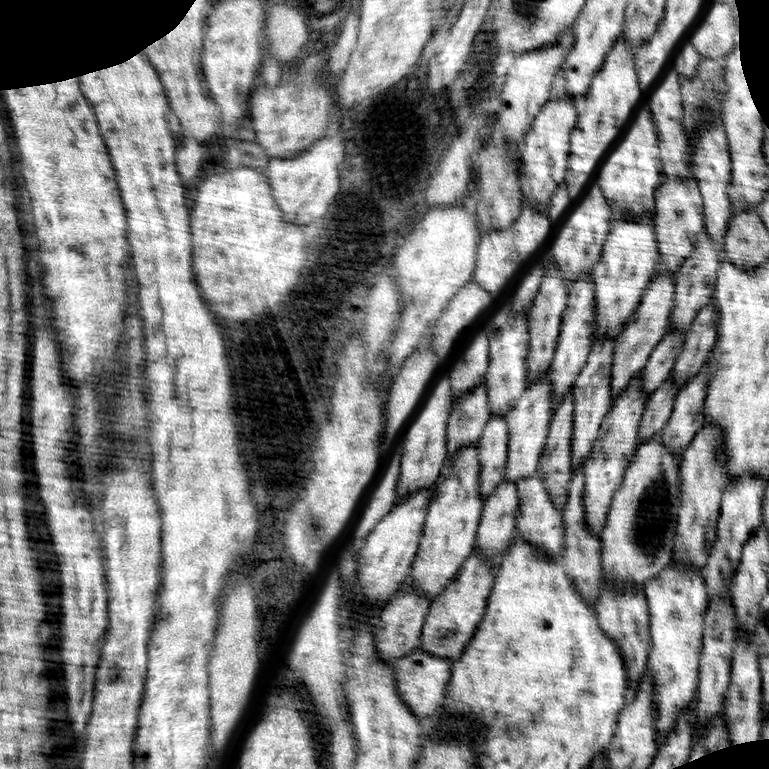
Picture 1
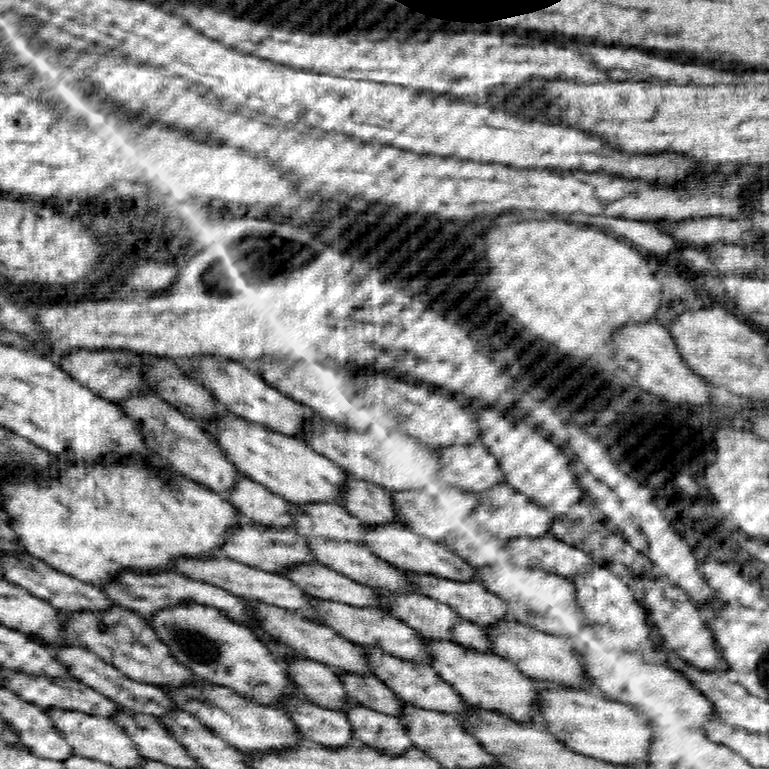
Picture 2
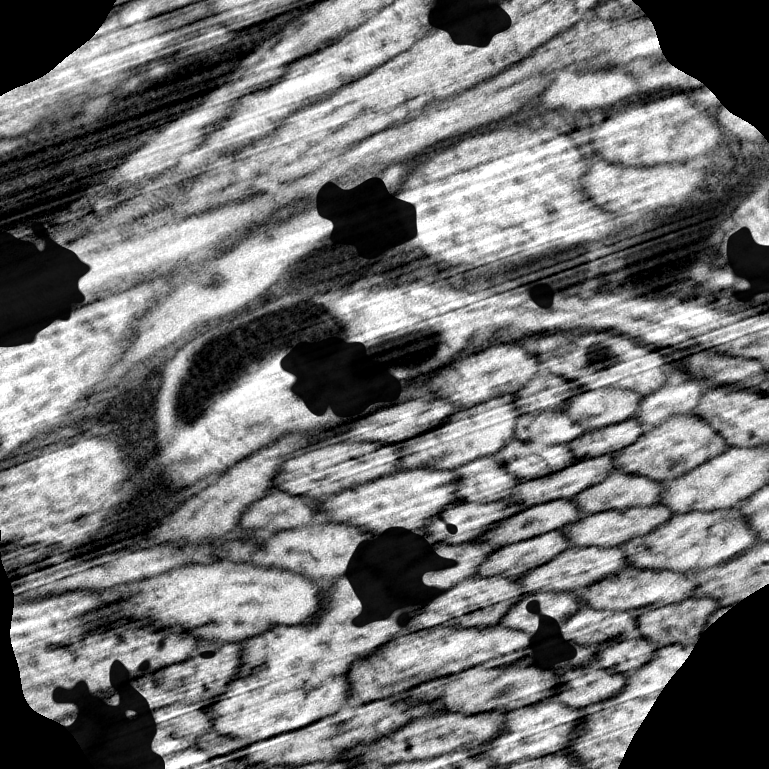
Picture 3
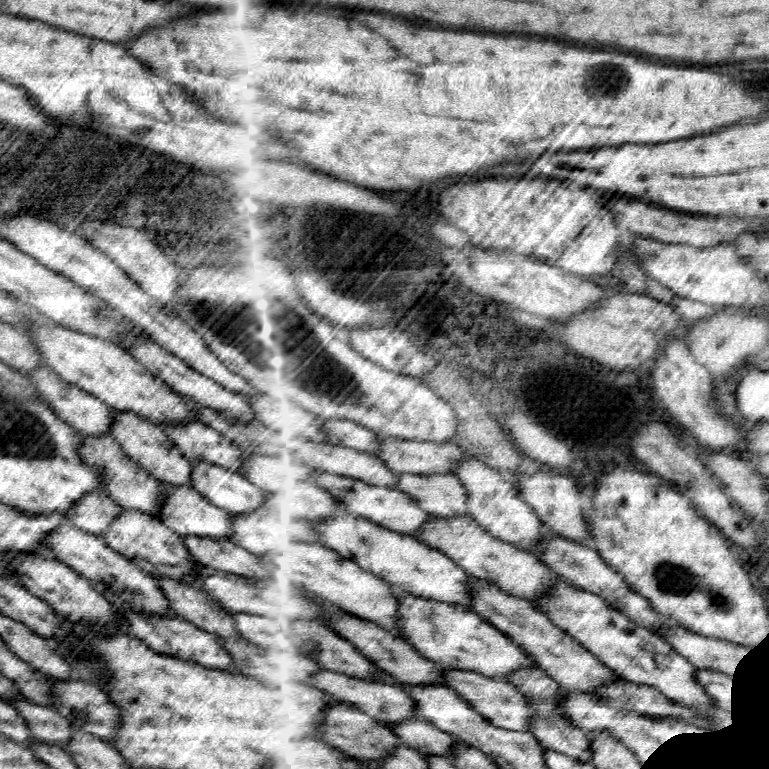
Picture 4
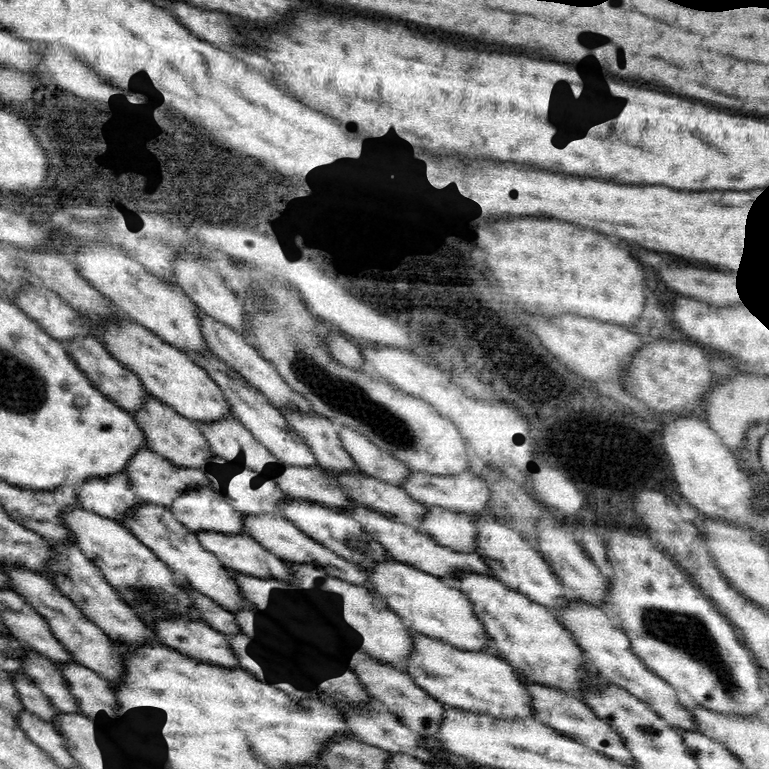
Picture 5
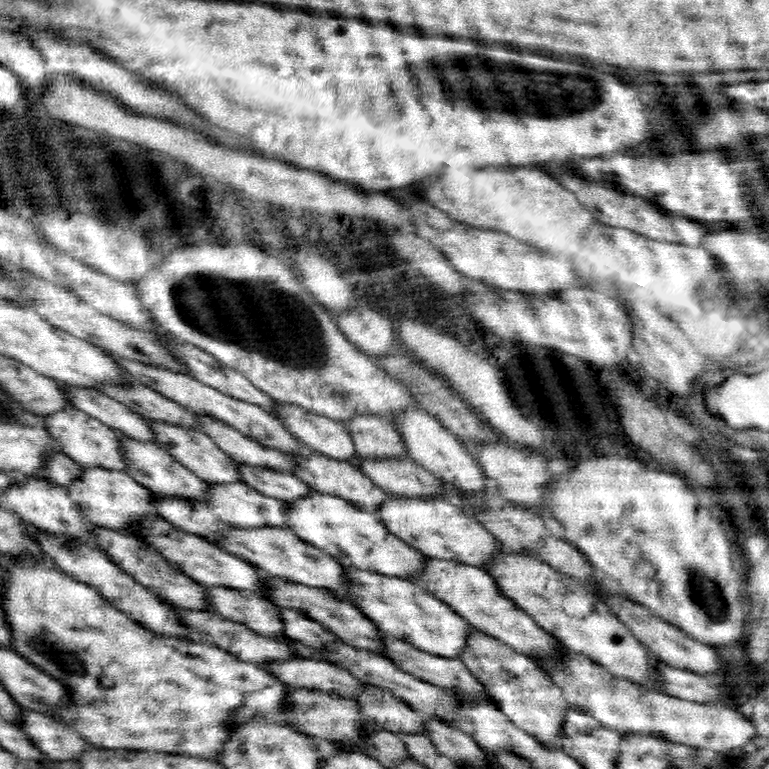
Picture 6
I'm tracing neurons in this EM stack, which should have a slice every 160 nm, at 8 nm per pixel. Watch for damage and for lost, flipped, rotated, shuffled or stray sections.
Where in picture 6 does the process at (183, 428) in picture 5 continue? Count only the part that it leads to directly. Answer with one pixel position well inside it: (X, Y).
(92, 401)

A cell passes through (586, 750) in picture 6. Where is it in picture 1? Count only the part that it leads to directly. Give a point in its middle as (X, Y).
(714, 37)

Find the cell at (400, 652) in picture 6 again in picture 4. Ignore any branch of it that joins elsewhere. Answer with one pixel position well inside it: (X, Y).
(500, 702)

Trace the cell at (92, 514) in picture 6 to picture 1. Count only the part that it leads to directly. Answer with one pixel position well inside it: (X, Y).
(613, 450)

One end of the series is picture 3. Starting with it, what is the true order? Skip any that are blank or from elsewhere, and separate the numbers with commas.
3, 2, 1, 5, 4, 6

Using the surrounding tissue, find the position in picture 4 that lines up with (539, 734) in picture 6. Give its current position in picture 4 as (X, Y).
(542, 725)

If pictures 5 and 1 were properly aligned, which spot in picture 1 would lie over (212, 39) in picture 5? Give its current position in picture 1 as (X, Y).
(133, 672)

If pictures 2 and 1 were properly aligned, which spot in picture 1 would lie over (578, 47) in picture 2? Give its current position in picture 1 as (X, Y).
(26, 245)

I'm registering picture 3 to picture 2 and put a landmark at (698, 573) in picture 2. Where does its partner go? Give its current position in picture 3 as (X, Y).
(754, 332)

